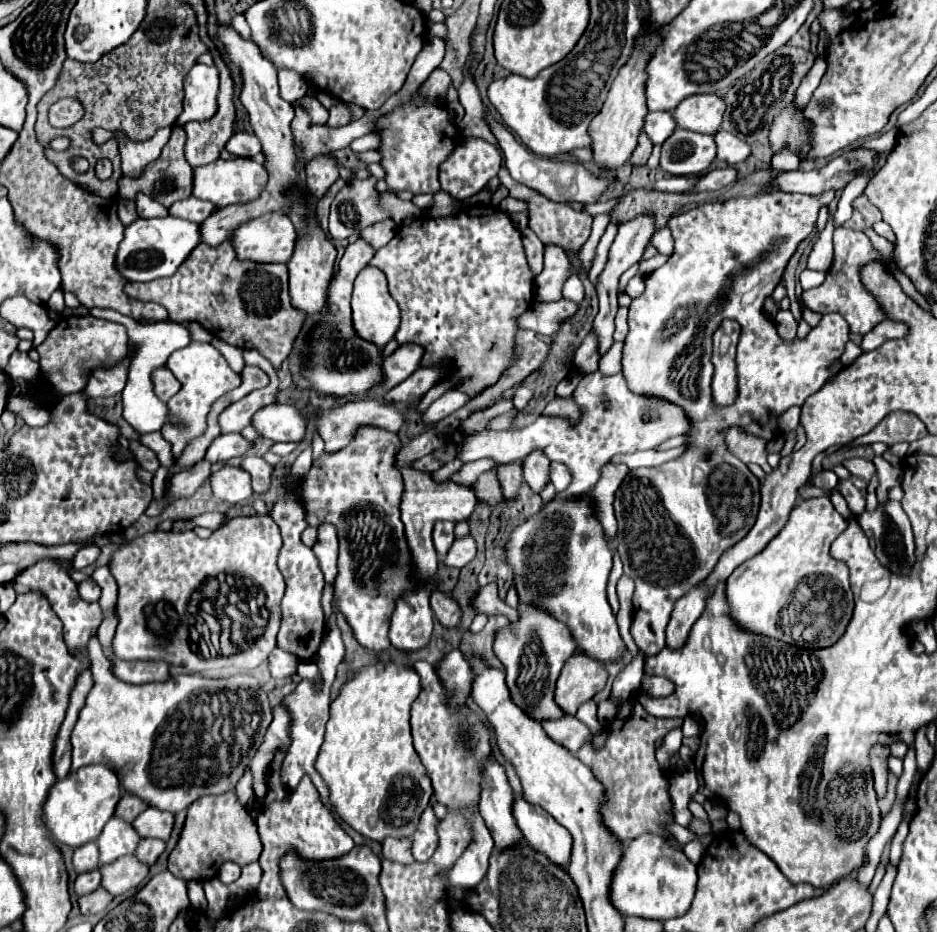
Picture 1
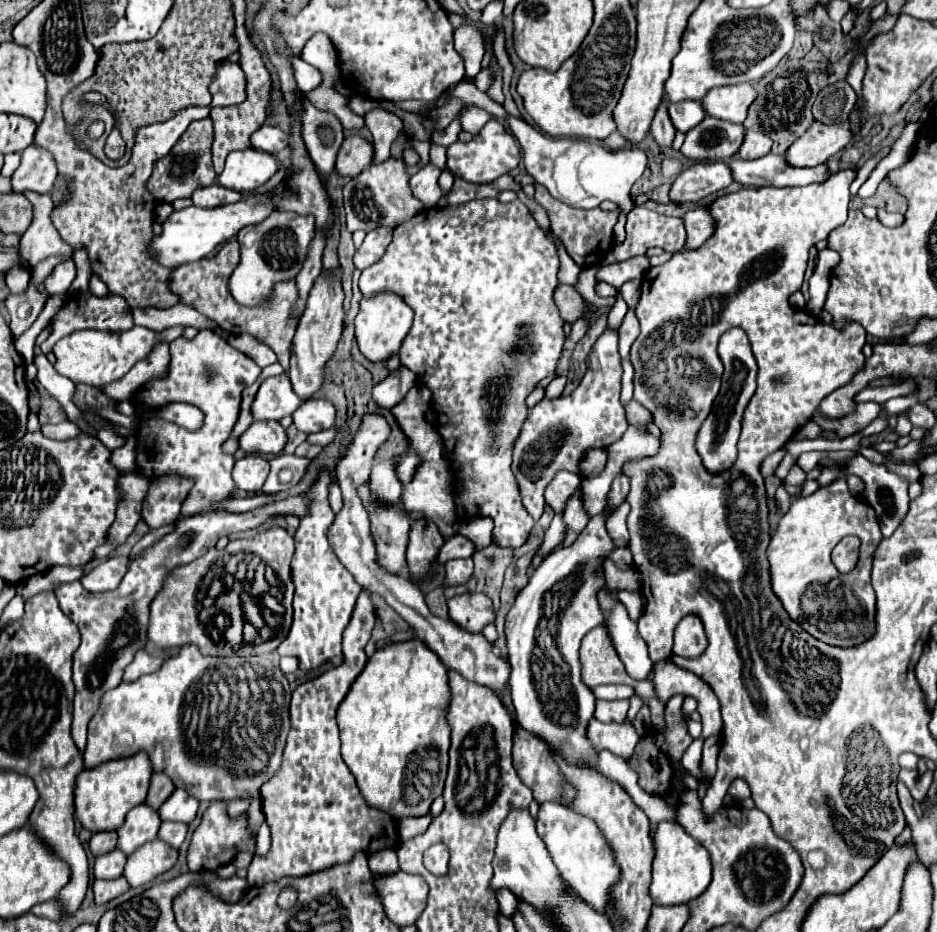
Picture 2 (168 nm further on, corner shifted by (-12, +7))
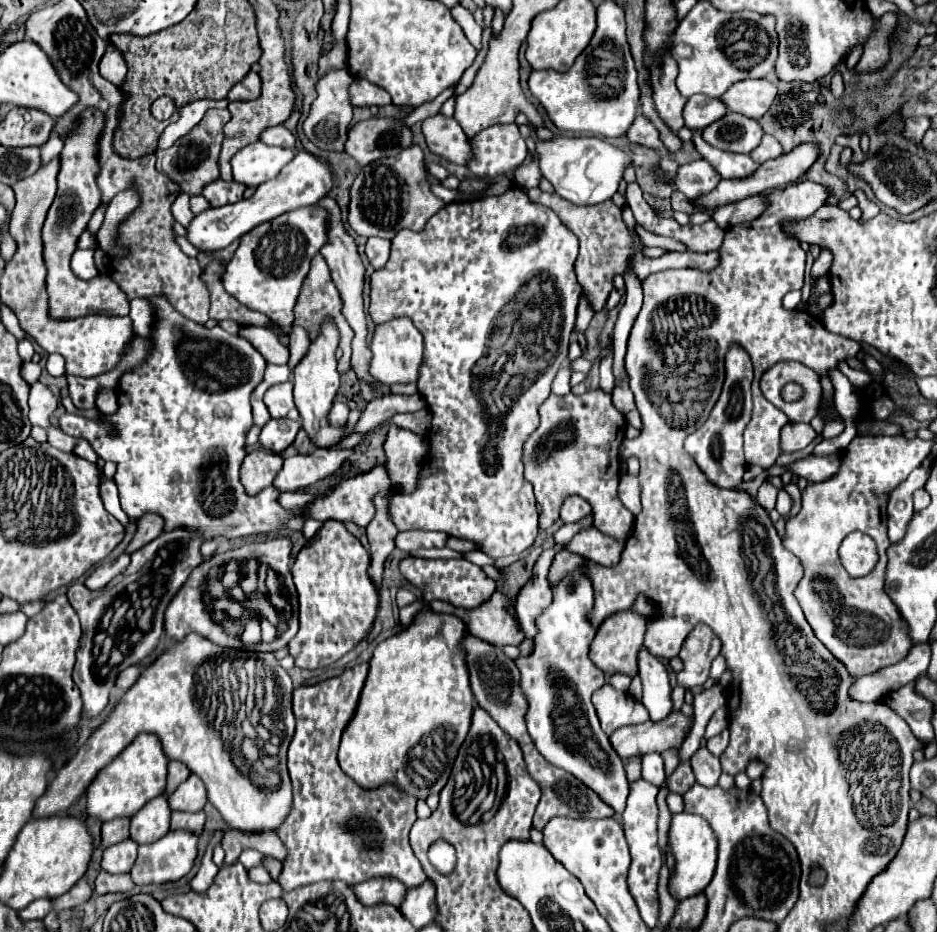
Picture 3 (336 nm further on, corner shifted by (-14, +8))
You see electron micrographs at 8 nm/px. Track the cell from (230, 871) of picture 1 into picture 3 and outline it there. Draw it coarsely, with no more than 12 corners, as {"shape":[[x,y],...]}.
{"shape":[[244,849],[238,859],[246,869],[262,863],[262,853]]}

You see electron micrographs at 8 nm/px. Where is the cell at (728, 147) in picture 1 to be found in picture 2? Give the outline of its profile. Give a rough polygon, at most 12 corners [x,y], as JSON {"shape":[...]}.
{"shape":[[748,130],[738,156],[754,160],[766,156],[772,140],[764,132]]}

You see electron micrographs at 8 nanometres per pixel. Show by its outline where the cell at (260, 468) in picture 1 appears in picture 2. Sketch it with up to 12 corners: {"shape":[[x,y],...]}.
{"shape":[[276,454],[262,490],[276,494],[296,486],[310,458]]}

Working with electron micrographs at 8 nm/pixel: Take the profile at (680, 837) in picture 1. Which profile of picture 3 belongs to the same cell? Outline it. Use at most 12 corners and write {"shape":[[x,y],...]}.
{"shape":[[642,757],[624,761],[630,783],[642,777]]}

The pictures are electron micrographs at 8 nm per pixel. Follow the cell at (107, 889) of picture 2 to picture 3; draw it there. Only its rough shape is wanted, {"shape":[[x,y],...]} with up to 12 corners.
{"shape":[[100,871],[96,893],[118,893],[134,887],[130,875]]}

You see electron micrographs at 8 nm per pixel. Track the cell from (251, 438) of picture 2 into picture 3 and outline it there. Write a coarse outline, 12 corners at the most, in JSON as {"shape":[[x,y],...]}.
{"shape":[[270,419],[260,445],[272,453],[288,449],[300,421]]}

